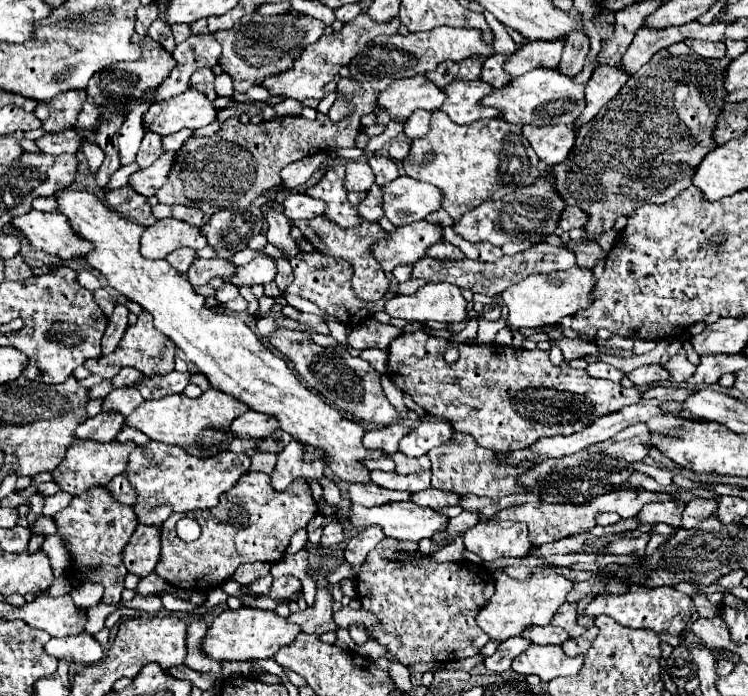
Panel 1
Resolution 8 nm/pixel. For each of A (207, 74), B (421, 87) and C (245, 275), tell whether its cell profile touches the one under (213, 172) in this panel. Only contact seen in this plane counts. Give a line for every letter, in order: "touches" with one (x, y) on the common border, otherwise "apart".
A: apart
B: touches (377, 100)
C: apart

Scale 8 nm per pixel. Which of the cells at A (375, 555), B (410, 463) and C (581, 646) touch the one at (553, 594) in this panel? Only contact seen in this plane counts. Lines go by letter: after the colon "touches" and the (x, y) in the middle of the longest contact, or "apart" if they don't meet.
A: touches (485, 606)
B: apart
C: apart

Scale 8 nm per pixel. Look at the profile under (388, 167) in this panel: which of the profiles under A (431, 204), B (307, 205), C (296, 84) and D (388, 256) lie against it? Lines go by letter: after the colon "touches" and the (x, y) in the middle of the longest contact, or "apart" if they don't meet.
A: touches (391, 181)
B: apart
C: apart
D: apart

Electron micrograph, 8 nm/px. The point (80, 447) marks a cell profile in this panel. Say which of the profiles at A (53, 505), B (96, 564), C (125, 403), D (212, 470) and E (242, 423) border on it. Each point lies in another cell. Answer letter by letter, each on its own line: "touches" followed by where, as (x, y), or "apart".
A: touches (67, 492)
B: touches (90, 488)
C: apart
D: touches (128, 457)
E: apart

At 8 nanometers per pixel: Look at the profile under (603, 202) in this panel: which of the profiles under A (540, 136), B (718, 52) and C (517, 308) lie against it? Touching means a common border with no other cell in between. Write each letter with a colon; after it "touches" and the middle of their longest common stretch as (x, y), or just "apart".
A: touches (568, 154)
B: touches (699, 55)
C: touches (583, 268)

